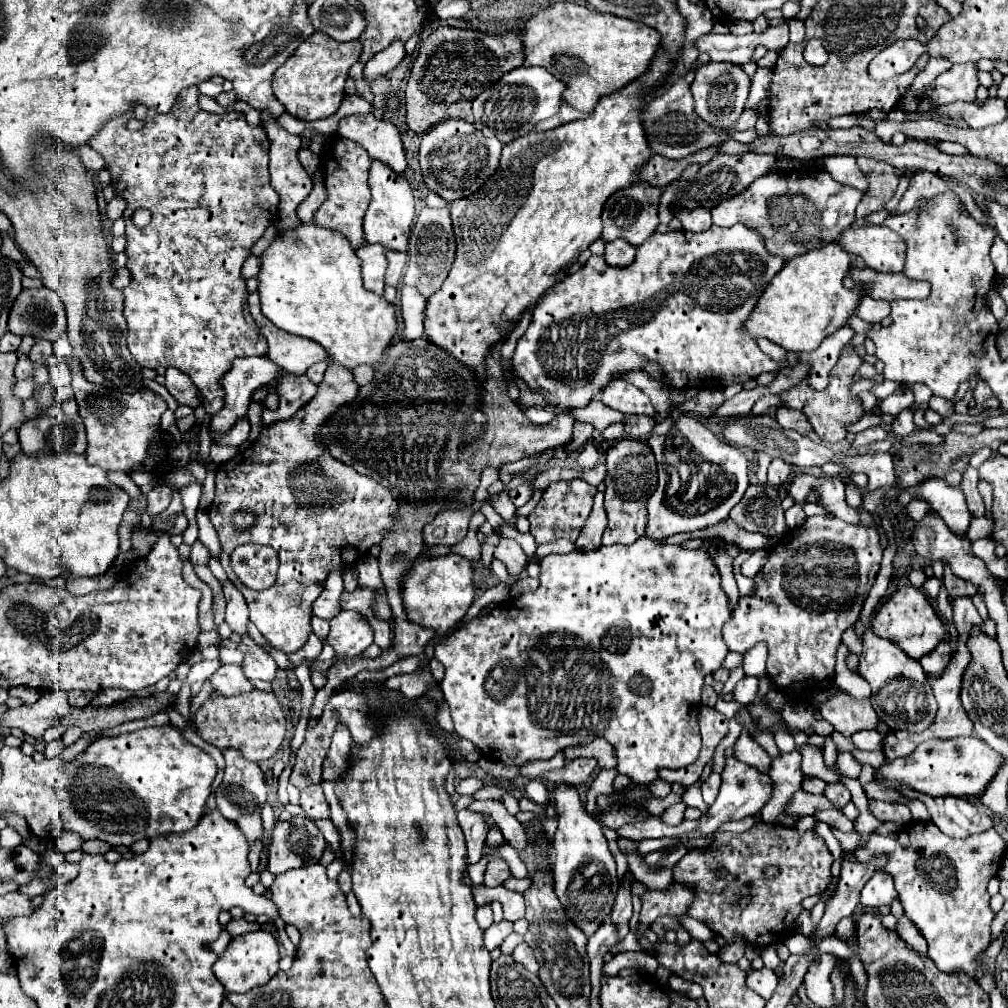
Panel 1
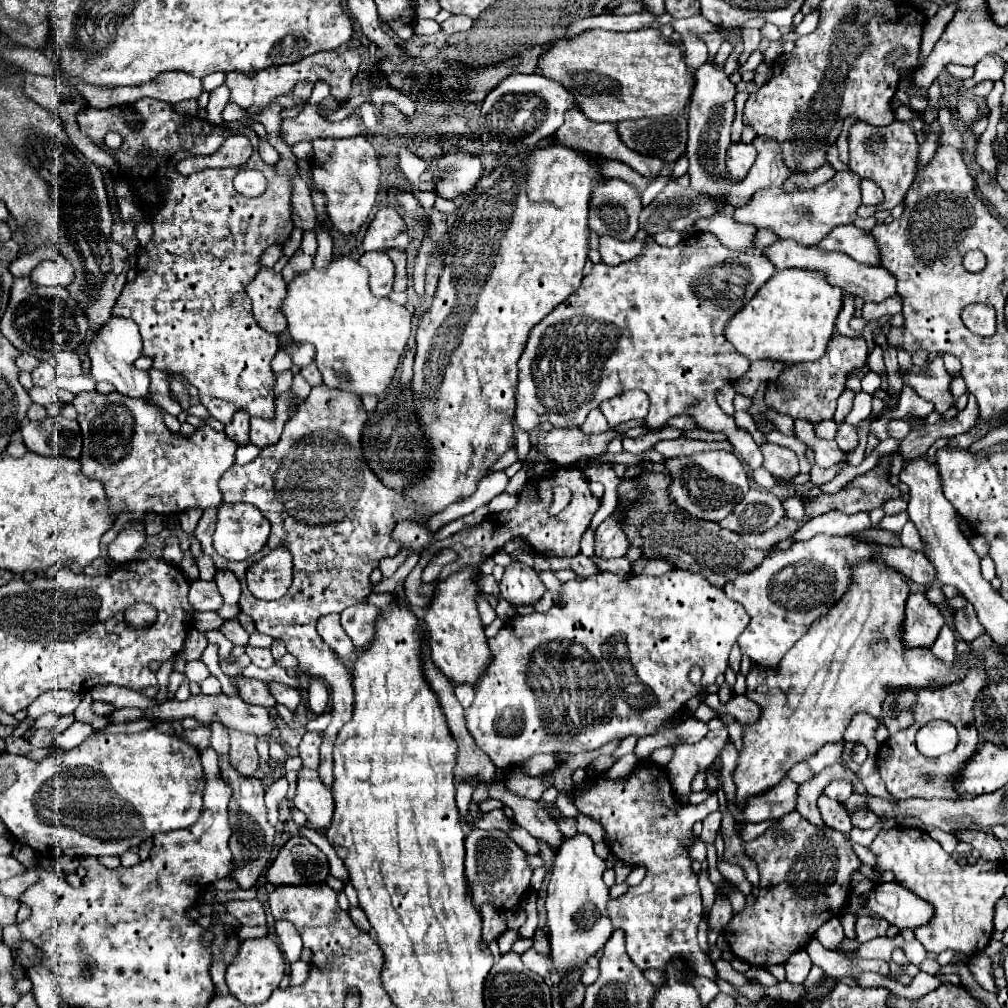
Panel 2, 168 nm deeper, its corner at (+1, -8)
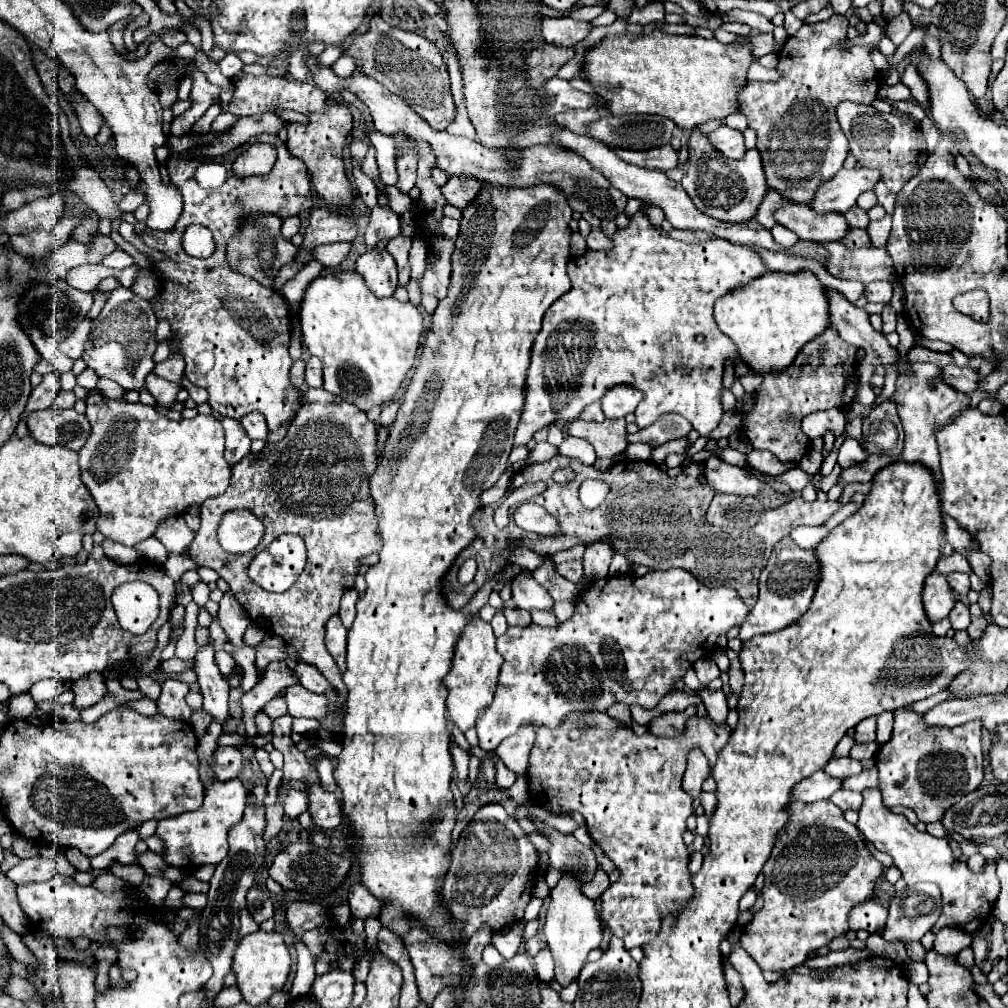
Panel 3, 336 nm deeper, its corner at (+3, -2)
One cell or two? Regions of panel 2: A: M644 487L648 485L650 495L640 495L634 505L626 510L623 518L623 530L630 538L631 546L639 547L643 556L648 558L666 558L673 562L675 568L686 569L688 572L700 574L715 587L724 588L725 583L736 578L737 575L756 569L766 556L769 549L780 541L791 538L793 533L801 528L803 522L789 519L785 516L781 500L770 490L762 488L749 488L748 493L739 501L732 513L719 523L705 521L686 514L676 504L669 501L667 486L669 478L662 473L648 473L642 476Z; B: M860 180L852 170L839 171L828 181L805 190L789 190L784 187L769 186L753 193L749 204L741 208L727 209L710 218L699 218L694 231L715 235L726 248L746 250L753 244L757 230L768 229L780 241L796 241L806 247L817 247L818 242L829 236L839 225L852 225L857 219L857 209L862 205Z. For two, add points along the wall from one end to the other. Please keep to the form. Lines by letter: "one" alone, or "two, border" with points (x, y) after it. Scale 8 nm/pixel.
A: two, border (784, 515), (771, 528), (761, 533), (734, 532), (723, 528), (719, 523)
B: two, border (732, 209), (732, 217), (735, 220), (744, 224), (751, 224), (756, 230)

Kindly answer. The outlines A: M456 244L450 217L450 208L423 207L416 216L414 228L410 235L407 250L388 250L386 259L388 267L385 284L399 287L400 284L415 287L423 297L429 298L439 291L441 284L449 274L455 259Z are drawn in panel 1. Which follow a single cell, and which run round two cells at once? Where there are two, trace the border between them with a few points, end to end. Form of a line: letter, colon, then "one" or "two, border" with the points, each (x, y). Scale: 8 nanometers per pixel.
A: two, border (406, 251), (407, 262), (401, 276), (402, 283)

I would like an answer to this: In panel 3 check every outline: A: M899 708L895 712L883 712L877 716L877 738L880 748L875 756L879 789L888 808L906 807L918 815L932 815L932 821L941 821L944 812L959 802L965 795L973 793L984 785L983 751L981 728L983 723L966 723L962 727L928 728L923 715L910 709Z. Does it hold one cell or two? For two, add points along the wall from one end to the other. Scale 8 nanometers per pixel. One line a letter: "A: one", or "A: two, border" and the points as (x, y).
A: two, border (893, 712), (890, 737), (881, 746)

